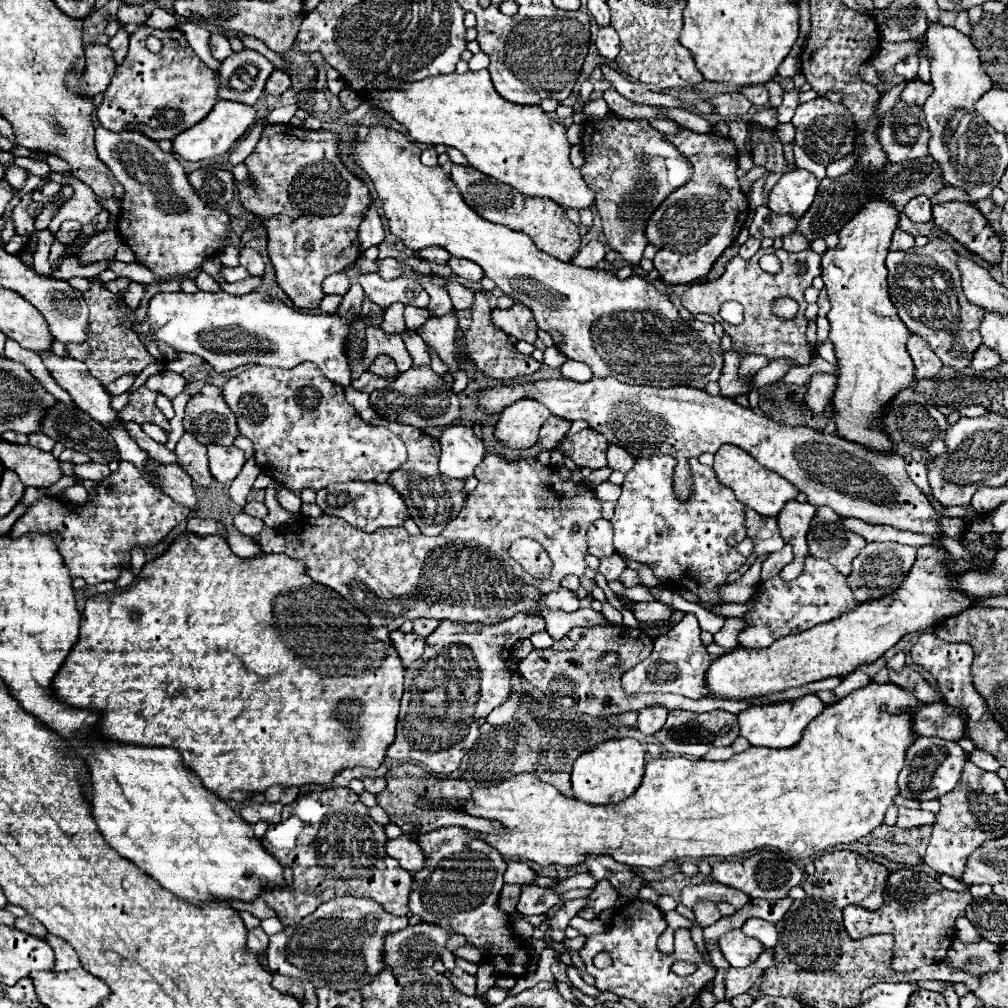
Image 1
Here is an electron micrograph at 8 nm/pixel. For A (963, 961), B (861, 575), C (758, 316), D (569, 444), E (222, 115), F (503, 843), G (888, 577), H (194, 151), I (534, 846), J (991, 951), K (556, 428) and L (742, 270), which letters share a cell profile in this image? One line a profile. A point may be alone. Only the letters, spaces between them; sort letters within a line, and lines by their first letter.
A J
B G
C L
D
E H
F I
K

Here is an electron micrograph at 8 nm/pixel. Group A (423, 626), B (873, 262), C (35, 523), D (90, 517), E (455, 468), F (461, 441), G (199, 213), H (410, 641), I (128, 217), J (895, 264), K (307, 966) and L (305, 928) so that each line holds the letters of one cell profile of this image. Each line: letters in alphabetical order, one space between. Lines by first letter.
A
B
C D
E F
G I
H
J
K L

